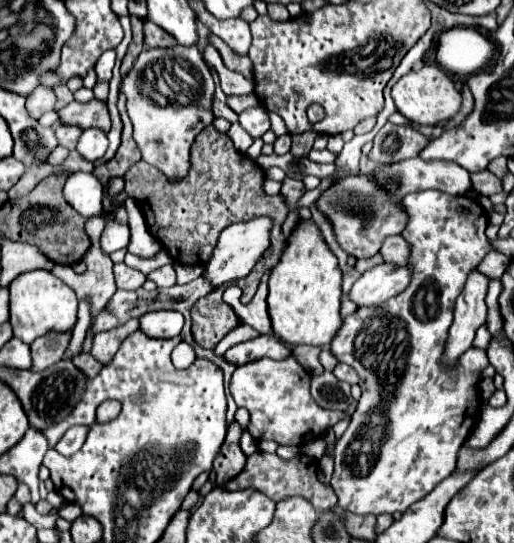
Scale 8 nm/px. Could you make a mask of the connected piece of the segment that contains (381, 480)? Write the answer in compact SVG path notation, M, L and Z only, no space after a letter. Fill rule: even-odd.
M437 190L407 194L403 204L409 214L407 228L403 230L403 238L411 244L409 266L413 270L413 278L409 288L379 308L371 308L373 312L349 314L331 342L331 352L339 358L339 362L347 362L357 370L361 378L359 386L363 388L363 396L351 416L349 428L335 446L335 472L331 478L331 488L339 498L339 506L355 514L379 516L405 512L411 504L425 498L437 482L453 474L459 448L469 436L469 430L473 430L479 414L479 392L475 380L477 374L489 366L483 350L469 348L457 370L441 370L441 354L447 330L453 322L455 300L461 294L469 272L491 250L485 236L485 210L473 198L449 196ZM449 380L453 380L453 386L445 386Z

